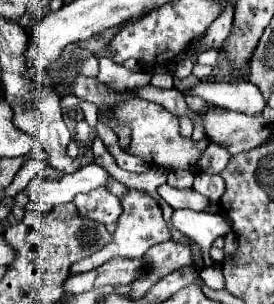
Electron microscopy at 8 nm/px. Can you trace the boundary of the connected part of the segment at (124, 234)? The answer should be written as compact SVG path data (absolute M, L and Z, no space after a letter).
M130 191L130 193L124 197L122 207L124 207L124 213L122 213L120 219L118 219L118 227L116 227L116 231L114 231L114 235L112 235L112 243L106 245L104 249L100 249L98 253L90 255L88 259L82 259L82 261L74 263L70 275L92 271L92 269L104 265L106 261L110 261L110 259L114 259L114 257L138 259L138 257L142 257L152 245L164 243L164 241L170 239L168 227L166 227L166 223L164 223L164 219L162 219L162 209L158 207L158 203L156 203L152 197L148 197L148 195L140 193L140 191Z

